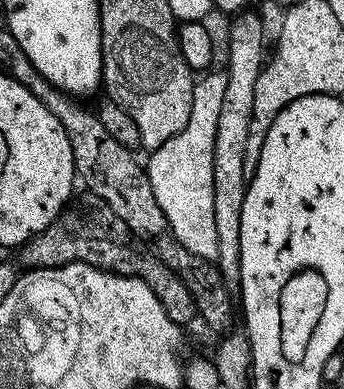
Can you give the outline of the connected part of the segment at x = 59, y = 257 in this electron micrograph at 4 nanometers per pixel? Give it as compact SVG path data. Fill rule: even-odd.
M89 192L80 194L58 215L56 221L48 224L48 228L39 234L32 235L21 247L23 267L26 270L43 270L73 262L86 262L89 266L97 266L99 270L112 274L139 278L148 284L148 288L152 288L156 300L160 300L164 312L168 312L176 325L185 327L186 322L195 321L192 292L188 292L184 280L180 280L172 268L168 268L148 250L146 243L130 231L128 224L124 224L124 220L120 220L120 216L116 216L116 212L112 212L112 208L108 208L100 196Z

